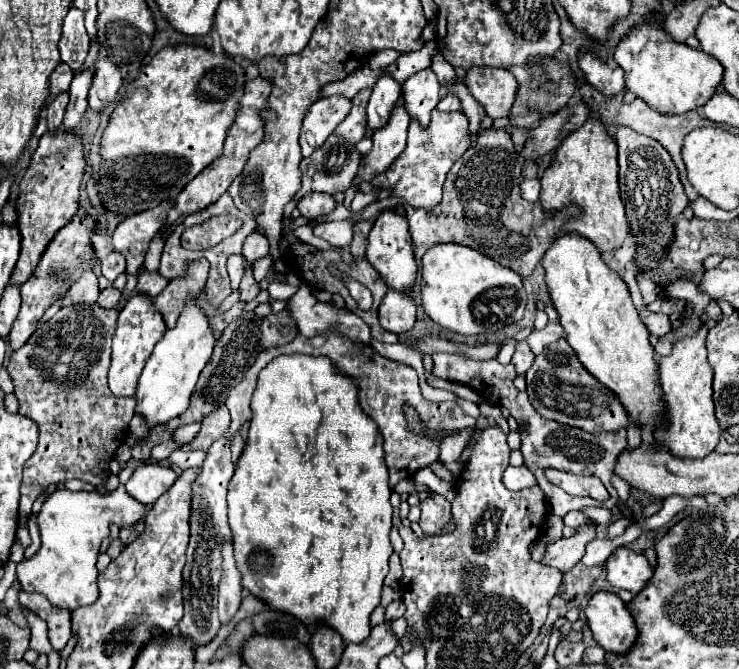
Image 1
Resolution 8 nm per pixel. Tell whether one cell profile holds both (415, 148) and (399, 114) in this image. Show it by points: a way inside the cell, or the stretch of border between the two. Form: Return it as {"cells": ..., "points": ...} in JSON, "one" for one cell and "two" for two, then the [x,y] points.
{"cells":"two","points":[[371,183],[375,180],[376,175],[387,171],[392,166],[393,160],[406,148],[407,132],[411,119]]}

